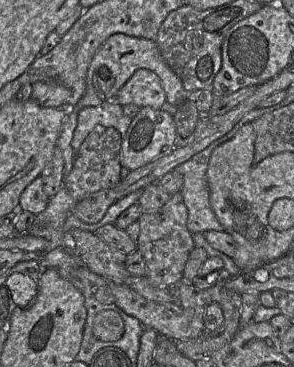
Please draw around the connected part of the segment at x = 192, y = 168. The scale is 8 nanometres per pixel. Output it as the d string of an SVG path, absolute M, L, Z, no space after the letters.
M271 107L256 108L247 112L227 134L218 138L209 146L207 146L204 150L195 154L192 158L173 169L174 171L179 172L183 176L183 186L180 192L183 196L184 204L187 207L187 228L191 232L191 234L204 233L210 230L225 231L223 225L218 221L216 215L214 214L209 200L210 194L207 182L207 168L209 164L210 155L216 147L233 138L233 136L243 125L256 120L257 118L266 113L271 113Z

